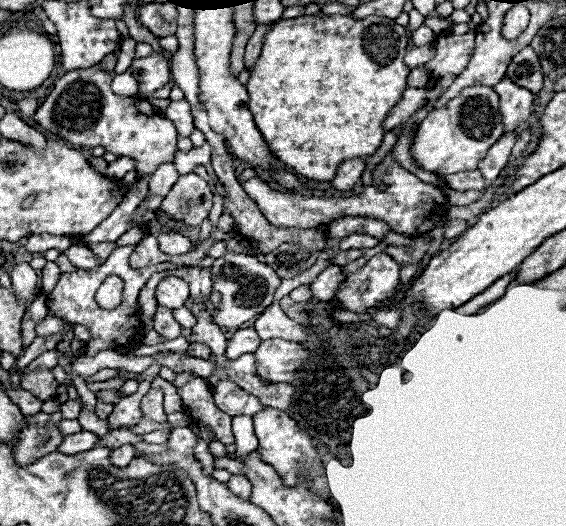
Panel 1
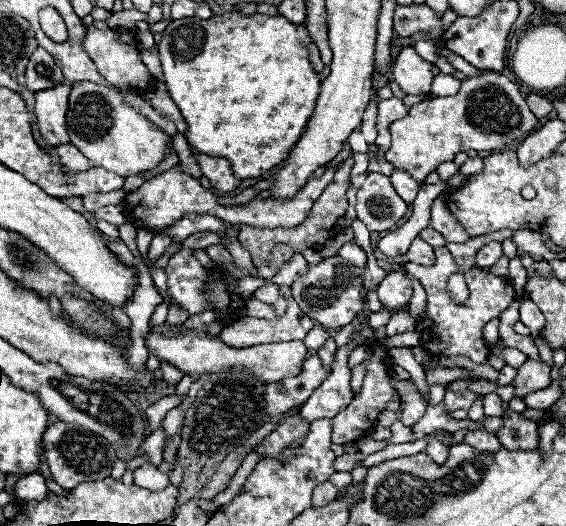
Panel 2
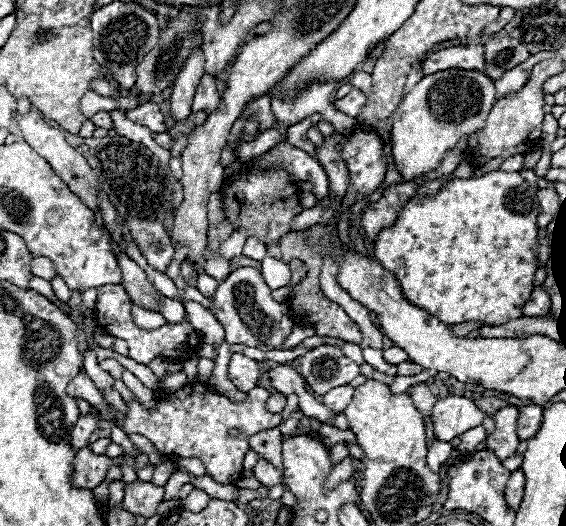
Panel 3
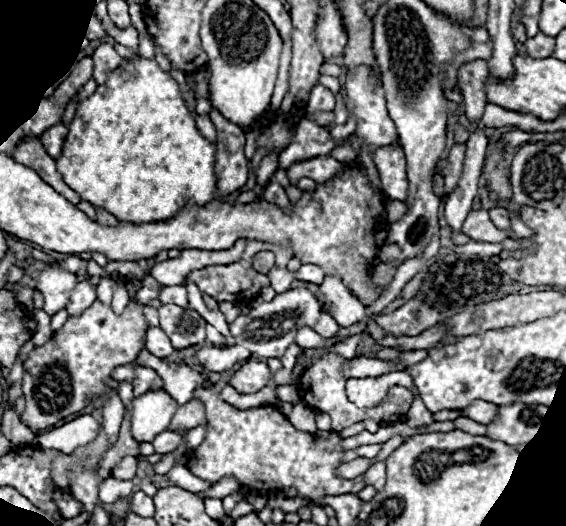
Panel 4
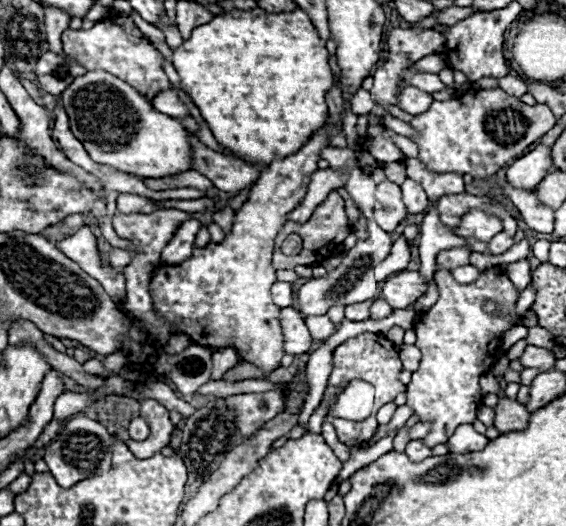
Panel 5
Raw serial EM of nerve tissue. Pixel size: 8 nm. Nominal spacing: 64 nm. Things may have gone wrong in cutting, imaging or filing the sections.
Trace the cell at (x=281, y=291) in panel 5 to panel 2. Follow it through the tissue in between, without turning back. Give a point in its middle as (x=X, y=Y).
(x=268, y=294)

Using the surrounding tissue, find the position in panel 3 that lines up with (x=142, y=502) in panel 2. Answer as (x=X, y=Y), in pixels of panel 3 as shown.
(x=66, y=91)

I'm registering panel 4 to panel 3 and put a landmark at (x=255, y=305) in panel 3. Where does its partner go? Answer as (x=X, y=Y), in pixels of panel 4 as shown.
(x=280, y=313)

